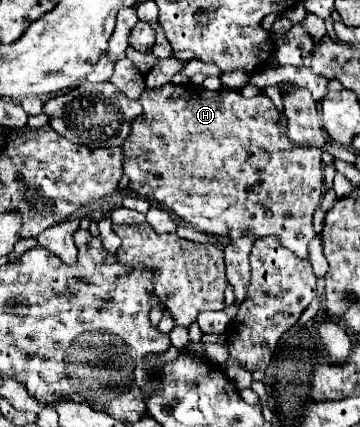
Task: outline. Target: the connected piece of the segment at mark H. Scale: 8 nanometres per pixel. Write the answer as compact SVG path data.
M185 83L185 85L165 85L161 89L167 89L167 103L143 103L143 115L139 115L137 121L133 121L131 135L123 143L125 151L125 161L123 161L123 171L129 177L129 189L141 197L153 199L161 203L165 209L175 213L179 219L191 223L195 229L201 229L205 233L217 235L217 237L229 237L235 239L245 233L253 233L255 237L265 237L265 235L279 235L281 245L293 251L297 257L307 257L307 245L315 237L313 231L313 213L317 205L321 203L321 195L325 189L323 183L323 163L321 163L321 151L317 149L299 149L291 143L287 137L287 117L275 107L275 103L267 95L255 95L251 99L243 97L237 89L227 89L221 87L217 91L207 91L201 85Z

